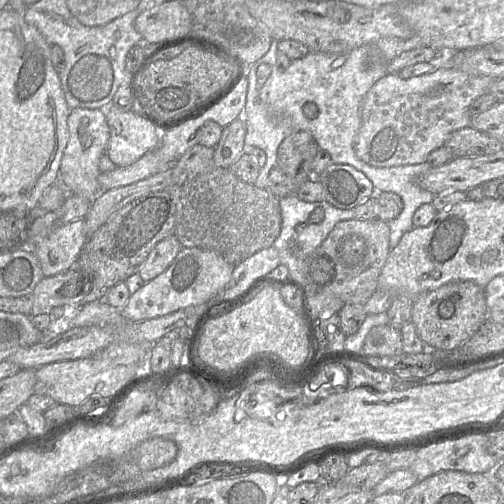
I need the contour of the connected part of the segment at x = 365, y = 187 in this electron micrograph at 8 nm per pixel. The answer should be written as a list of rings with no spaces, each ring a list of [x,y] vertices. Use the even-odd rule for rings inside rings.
[[[333,163],[318,180],[325,189],[325,201],[339,209],[354,209],[375,194],[370,179],[348,164]]]

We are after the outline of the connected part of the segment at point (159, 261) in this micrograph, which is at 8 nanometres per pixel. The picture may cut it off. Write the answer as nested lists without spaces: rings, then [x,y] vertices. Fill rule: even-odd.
[[[174,234],[158,242],[140,267],[142,280],[146,283],[163,273],[181,249],[182,245]]]

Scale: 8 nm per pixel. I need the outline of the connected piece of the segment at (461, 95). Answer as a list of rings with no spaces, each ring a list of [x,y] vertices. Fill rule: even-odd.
[[[439,64],[434,72],[407,79],[388,73],[369,89],[363,100],[362,124],[354,143],[356,155],[374,167],[426,162],[429,154],[444,146],[454,131],[471,125],[470,105],[488,93],[495,81],[489,76],[470,75]]]

